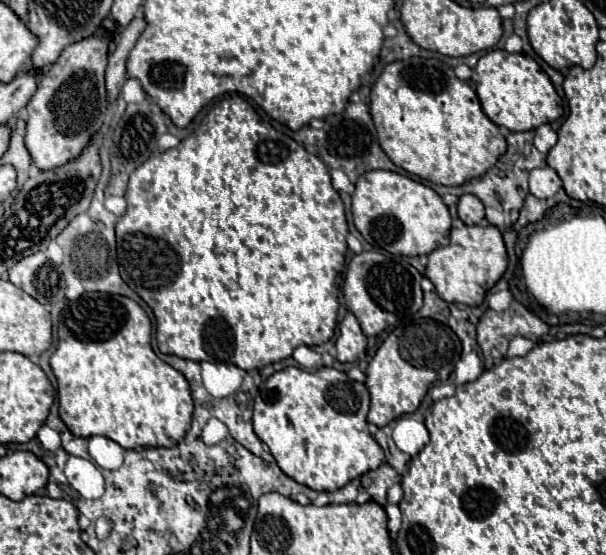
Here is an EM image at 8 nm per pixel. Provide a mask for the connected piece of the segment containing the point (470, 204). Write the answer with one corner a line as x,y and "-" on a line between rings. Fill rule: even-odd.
463,194
459,198
459,204
457,204
457,214
467,226
473,226
473,224
481,224
483,222
485,208
483,208
481,200
475,198
473,194

